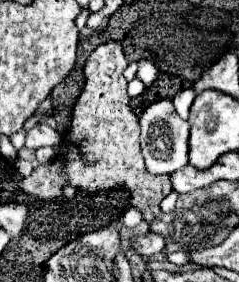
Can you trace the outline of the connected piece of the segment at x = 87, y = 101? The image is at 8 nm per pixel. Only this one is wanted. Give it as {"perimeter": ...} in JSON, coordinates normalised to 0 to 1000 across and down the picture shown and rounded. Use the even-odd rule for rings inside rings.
{"perimeter":[[[439,149],[406,163],[356,227],[356,305],[305,383],[289,475],[264,489],[264,574],[205,574],[138,603],[130,624],[88,638],[88,667],[172,709],[255,695],[264,660],[314,660],[364,681],[456,674],[523,652],[548,681],[548,723],[598,752],[607,787],[665,766],[665,716],[715,681],[707,631],[615,617],[582,525],[582,418],[540,376],[531,284],[515,270],[540,234],[515,163],[498,149]]]}

